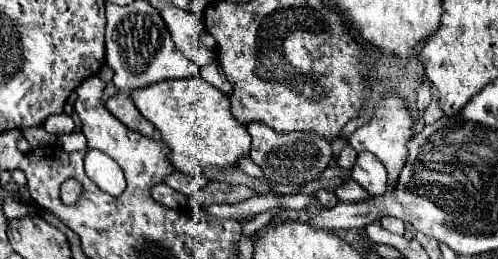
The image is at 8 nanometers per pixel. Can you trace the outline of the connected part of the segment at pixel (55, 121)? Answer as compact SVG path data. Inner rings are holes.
M61 113L61 115L51 115L51 117L47 117L43 129L45 129L47 133L53 133L53 135L65 135L65 133L73 133L75 123L73 123L73 119L71 119L69 115Z

